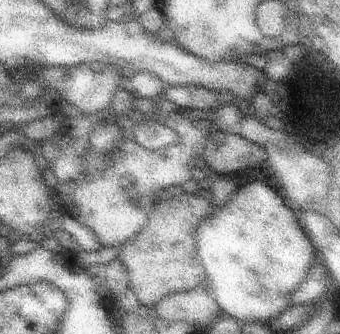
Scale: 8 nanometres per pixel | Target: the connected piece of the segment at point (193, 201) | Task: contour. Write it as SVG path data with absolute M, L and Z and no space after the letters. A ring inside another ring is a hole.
M175 192L173 198L157 200L145 230L137 232L135 238L127 240L121 246L119 260L127 268L129 288L145 310L173 294L189 292L197 288L203 280L207 280L207 272L199 260L195 238L199 224L211 218L213 212L215 206L211 206L205 198Z

